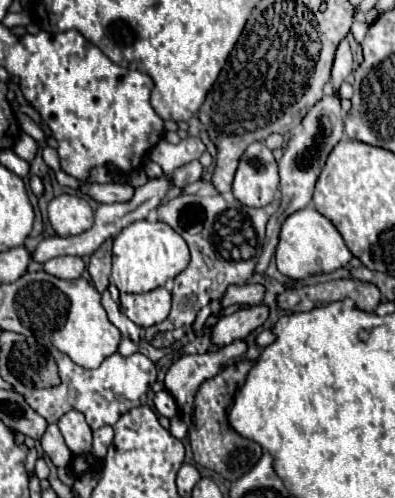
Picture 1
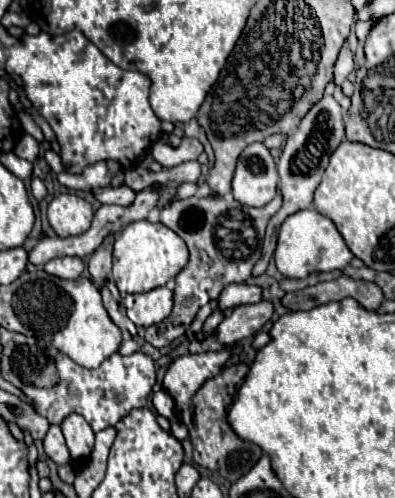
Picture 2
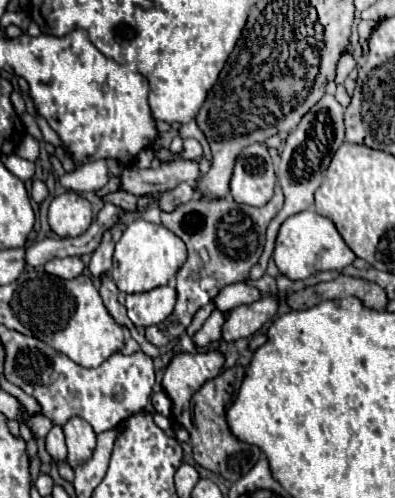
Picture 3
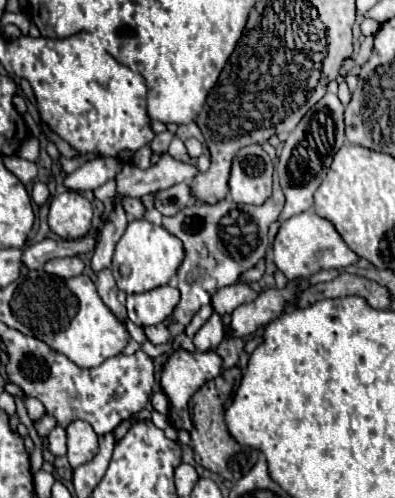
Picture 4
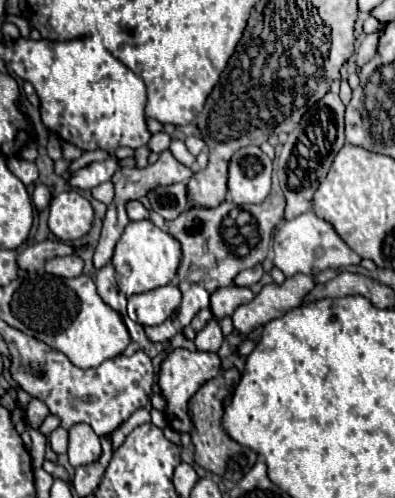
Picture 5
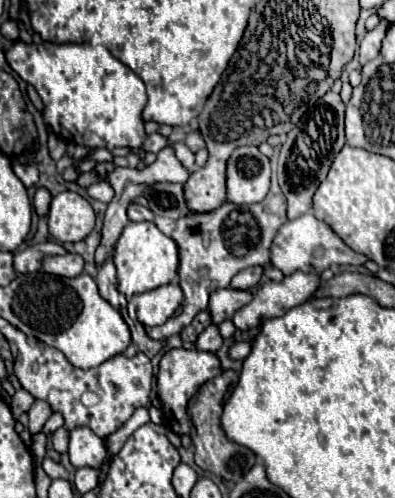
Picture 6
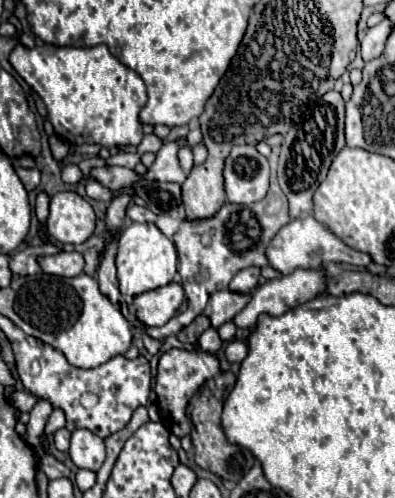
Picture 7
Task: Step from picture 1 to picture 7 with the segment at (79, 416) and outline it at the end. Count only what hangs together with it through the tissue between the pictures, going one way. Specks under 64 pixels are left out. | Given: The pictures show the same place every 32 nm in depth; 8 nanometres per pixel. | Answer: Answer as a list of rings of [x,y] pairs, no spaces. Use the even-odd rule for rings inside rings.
[[[86,428],[74,430],[72,440],[70,440],[70,460],[78,468],[88,468],[88,470],[98,472],[102,462],[106,460],[104,440],[100,440],[94,432]]]

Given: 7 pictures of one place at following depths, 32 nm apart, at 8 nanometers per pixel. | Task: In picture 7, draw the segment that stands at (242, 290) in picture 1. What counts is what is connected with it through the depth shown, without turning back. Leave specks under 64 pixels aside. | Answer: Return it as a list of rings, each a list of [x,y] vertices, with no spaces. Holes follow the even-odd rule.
[[[218,290],[210,296],[208,300],[208,308],[204,310],[204,314],[210,318],[214,328],[220,328],[220,324],[232,320],[246,304],[250,302],[250,294],[240,294],[240,292],[232,292],[232,290]]]

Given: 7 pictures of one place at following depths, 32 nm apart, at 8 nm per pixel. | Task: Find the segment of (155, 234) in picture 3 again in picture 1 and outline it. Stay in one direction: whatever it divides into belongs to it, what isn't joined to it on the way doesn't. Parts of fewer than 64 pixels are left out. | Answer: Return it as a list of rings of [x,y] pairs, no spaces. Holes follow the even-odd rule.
[[[138,220],[128,224],[116,238],[114,238],[114,248],[112,248],[112,282],[120,292],[150,292],[158,286],[164,286],[166,280],[176,278],[180,272],[188,268],[190,262],[190,252],[184,242],[184,238],[174,232],[168,224],[164,222],[148,222],[148,220]]]

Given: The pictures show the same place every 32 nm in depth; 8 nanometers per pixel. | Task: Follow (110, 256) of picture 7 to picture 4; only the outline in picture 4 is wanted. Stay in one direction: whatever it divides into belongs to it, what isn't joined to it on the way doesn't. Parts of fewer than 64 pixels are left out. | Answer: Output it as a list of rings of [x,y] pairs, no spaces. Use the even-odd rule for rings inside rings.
[[[110,268],[98,272],[98,276],[96,276],[96,288],[98,288],[98,294],[100,294],[102,302],[112,310],[112,314],[118,316],[122,322],[128,322],[126,306],[124,306],[124,302],[122,302],[120,290],[116,288],[116,282],[114,282],[114,278],[112,278]]]

